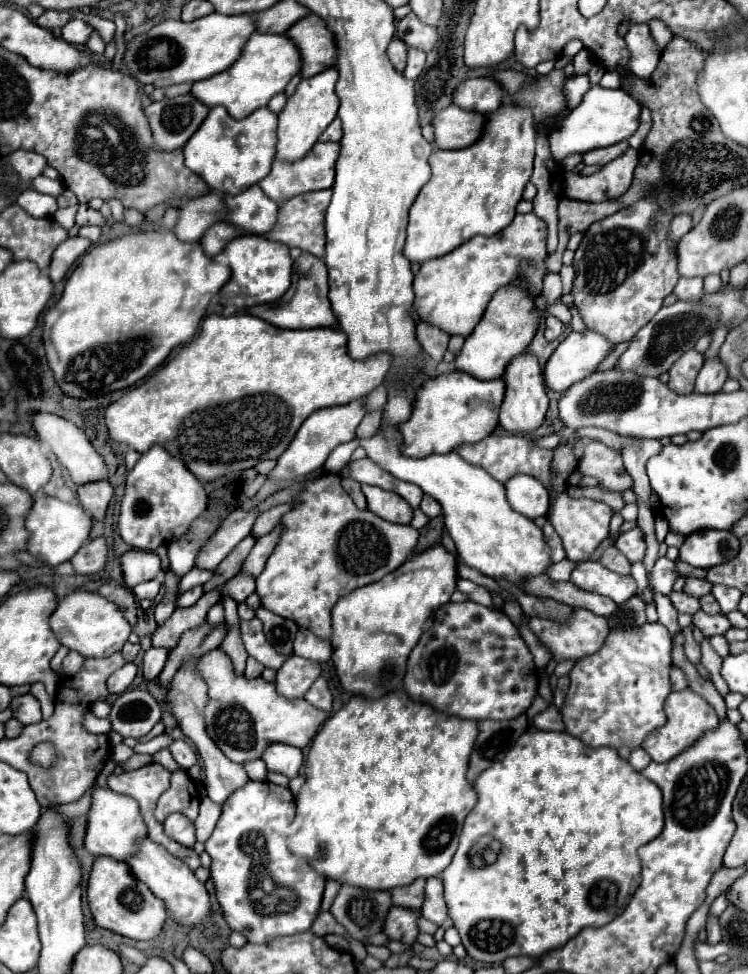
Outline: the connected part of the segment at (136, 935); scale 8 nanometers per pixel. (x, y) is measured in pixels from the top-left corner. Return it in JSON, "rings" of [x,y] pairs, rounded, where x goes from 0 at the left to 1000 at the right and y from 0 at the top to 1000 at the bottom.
{"rings":[[[128,880],[123,896],[118,900],[115,923],[131,952],[182,966],[198,966],[211,962],[222,946],[222,933],[217,925],[206,921],[203,915],[176,898],[171,886],[155,884],[150,880]]]}

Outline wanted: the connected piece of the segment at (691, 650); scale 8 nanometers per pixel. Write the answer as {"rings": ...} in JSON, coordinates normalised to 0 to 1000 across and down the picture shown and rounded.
{"rings":[[[925,644],[912,646],[912,650],[914,650],[914,654],[917,654],[917,660],[914,660],[917,675],[920,675],[922,681],[933,683],[933,681],[936,681],[936,662],[933,662],[933,660],[928,658],[928,654],[925,654]]]}

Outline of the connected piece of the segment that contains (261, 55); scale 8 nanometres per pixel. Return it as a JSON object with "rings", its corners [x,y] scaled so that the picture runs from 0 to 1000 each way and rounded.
{"rings":[[[337,34],[313,67],[281,81],[259,85],[254,98],[270,104],[275,110],[297,108],[313,122],[324,122],[332,120],[340,112],[353,110],[366,95],[380,93],[382,85],[401,73],[398,67],[398,50],[382,36]]]}

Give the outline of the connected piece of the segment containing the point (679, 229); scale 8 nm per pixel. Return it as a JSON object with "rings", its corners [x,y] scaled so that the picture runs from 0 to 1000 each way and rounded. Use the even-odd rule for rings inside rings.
{"rings":[[[904,221],[893,233],[893,243],[896,247],[904,252],[909,247],[912,241],[917,241],[922,237],[922,231],[925,231],[925,223],[920,221]]]}

